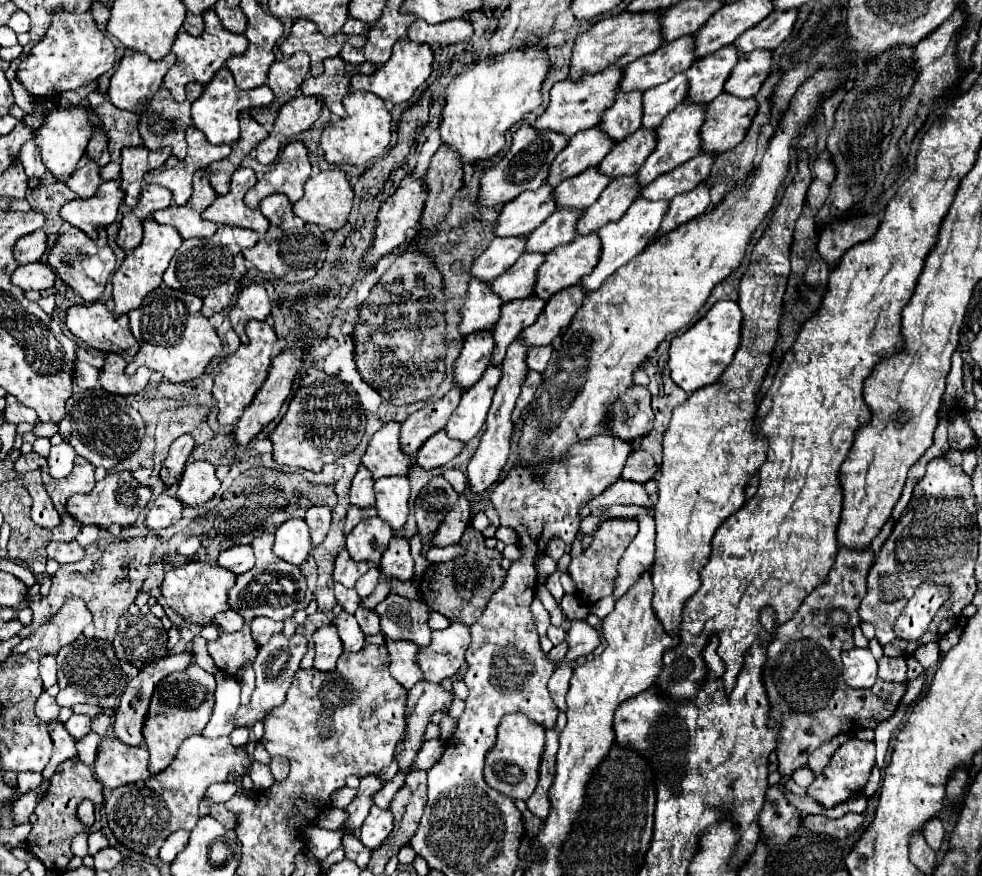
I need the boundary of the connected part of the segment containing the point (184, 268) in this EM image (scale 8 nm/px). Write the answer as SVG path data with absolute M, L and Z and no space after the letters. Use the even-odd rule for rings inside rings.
M220 225L218 231L208 239L186 239L174 253L168 271L164 273L164 283L172 289L180 289L202 297L204 317L224 311L226 307L230 307L238 291L238 283L246 275L242 247L254 247L256 241L258 235L254 231L242 227L228 227L228 225Z

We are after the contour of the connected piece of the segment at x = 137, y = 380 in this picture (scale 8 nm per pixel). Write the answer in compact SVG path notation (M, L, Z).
M108 353L106 355L106 365L100 373L100 383L106 391L116 393L116 395L136 395L140 393L150 380L152 371L148 367L140 367L134 375L126 375L126 359L118 353Z

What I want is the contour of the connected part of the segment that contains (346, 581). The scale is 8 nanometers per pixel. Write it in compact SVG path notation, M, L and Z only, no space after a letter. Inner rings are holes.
M342 549L338 555L336 555L336 561L334 561L334 581L342 583L344 587L352 589L356 585L356 581L368 571L368 563L356 563L348 557L348 551Z

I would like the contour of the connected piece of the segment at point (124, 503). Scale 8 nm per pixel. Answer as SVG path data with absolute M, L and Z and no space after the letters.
M118 471L108 473L102 481L94 485L94 489L86 495L74 495L66 503L66 511L76 517L82 525L98 525L98 527L110 527L112 523L118 525L132 525L140 511L150 501L150 489L140 485L130 471Z

